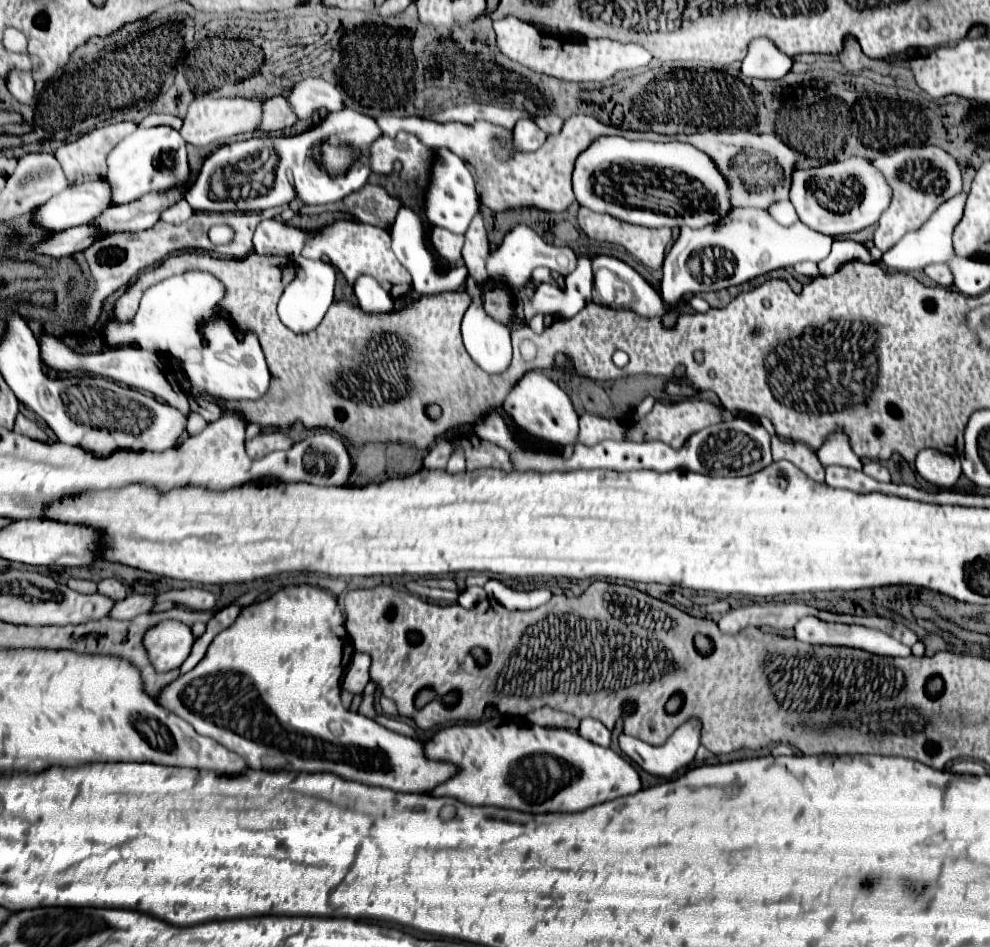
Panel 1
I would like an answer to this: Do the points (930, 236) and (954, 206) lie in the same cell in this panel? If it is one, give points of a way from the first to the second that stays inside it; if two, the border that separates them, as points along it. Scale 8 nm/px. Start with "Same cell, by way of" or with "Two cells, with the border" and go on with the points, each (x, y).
Same cell, by way of (943, 221)

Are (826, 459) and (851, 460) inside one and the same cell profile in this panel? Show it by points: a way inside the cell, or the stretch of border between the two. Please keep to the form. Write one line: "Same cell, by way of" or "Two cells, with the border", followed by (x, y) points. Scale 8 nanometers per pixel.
Same cell, by way of (838, 456)

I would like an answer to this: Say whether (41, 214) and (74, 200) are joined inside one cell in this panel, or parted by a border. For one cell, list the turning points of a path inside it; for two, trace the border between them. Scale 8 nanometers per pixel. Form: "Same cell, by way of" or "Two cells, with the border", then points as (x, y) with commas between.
Same cell, by way of (59, 213)

